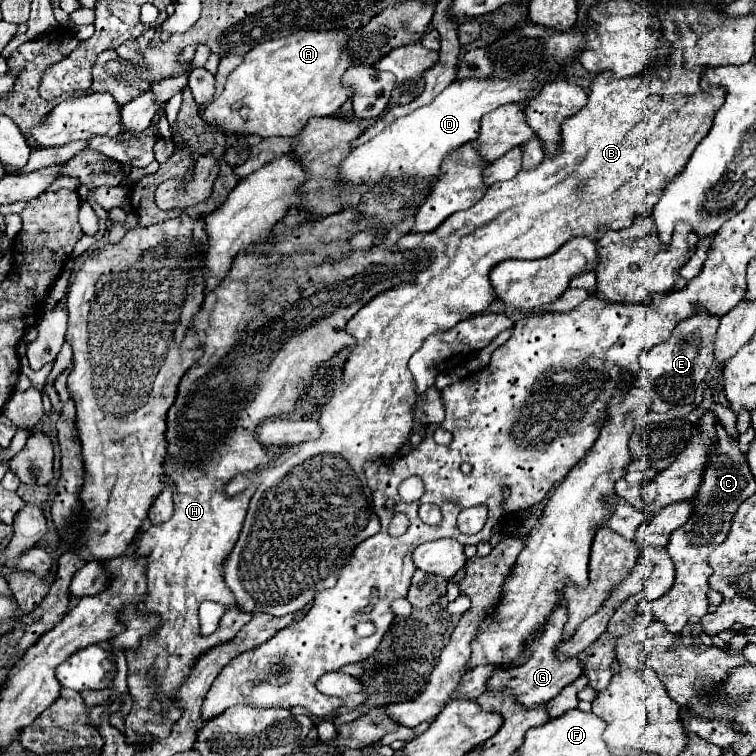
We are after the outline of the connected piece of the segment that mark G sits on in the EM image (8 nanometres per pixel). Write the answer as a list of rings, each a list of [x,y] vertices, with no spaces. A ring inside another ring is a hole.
[[[562,602],[562,606],[552,612],[550,620],[546,622],[544,630],[536,636],[536,640],[526,646],[526,650],[530,652],[528,662],[518,666],[518,668],[494,670],[492,676],[486,682],[486,690],[488,692],[498,692],[498,688],[510,688],[510,692],[514,692],[514,696],[518,696],[520,704],[526,704],[528,708],[536,708],[538,704],[546,704],[548,700],[558,696],[564,686],[574,682],[582,674],[580,660],[578,658],[568,658],[564,662],[558,662],[556,656],[554,656],[556,646],[562,642],[562,626],[566,624],[566,620],[568,620],[566,618],[566,602]]]

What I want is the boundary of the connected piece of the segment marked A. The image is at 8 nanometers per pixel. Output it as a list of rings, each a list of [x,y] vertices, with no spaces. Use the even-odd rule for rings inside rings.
[[[340,28],[340,30],[330,30],[330,32],[302,32],[302,30],[298,30],[298,32],[292,32],[290,36],[268,40],[268,42],[262,42],[262,44],[254,46],[244,56],[242,64],[228,76],[224,92],[210,104],[210,108],[204,108],[202,120],[208,122],[208,124],[214,124],[214,126],[222,126],[224,130],[228,130],[232,134],[260,134],[262,138],[268,138],[268,136],[296,136],[306,126],[306,122],[310,118],[314,118],[314,116],[334,116],[334,112],[352,96],[352,88],[348,88],[348,86],[342,84],[342,76],[352,66],[352,60],[354,60],[354,56],[350,56],[350,50],[348,50],[348,42],[350,42],[352,34],[354,34],[354,30],[350,30],[350,28]],[[240,110],[246,112],[246,120],[240,116]]]

